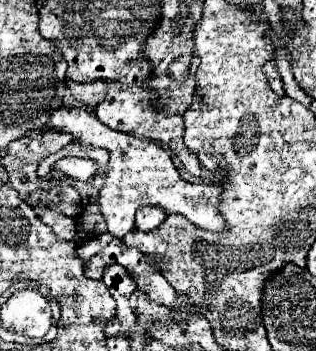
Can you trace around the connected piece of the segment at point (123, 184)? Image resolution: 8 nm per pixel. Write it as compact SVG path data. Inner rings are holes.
M61 107L57 109L47 129L59 129L73 135L73 141L81 145L93 145L103 147L109 151L109 165L107 173L103 177L103 187L97 197L97 205L105 217L107 231L115 237L123 237L133 229L133 217L137 207L141 205L157 205L163 207L167 213L181 213L191 223L195 223L201 229L223 233L227 231L227 221L219 213L219 197L223 193L221 185L213 183L189 183L181 179L177 167L173 165L171 155L159 147L155 141L137 139L127 133L113 131L97 121L97 117L85 109L77 107Z

